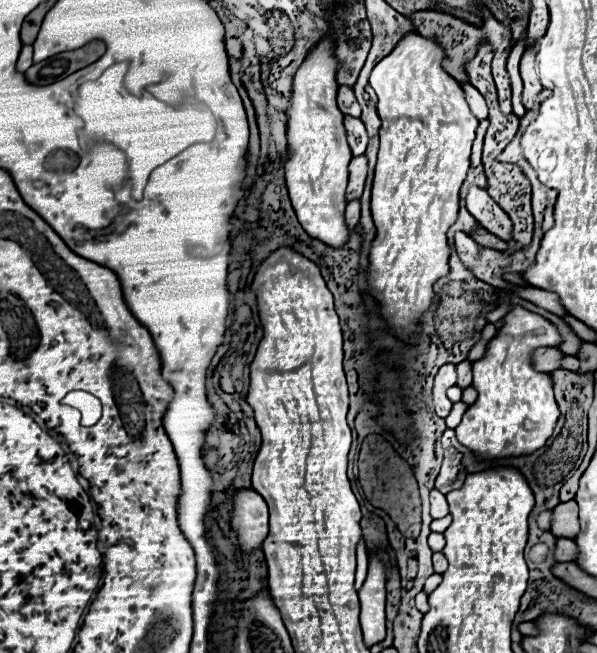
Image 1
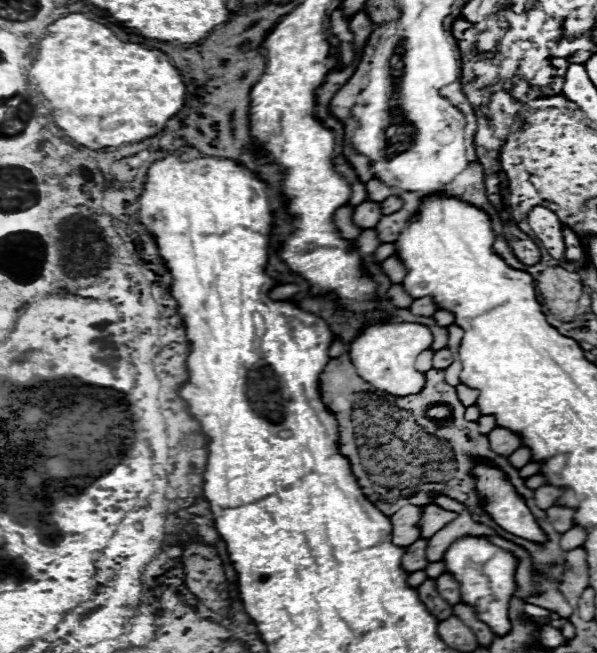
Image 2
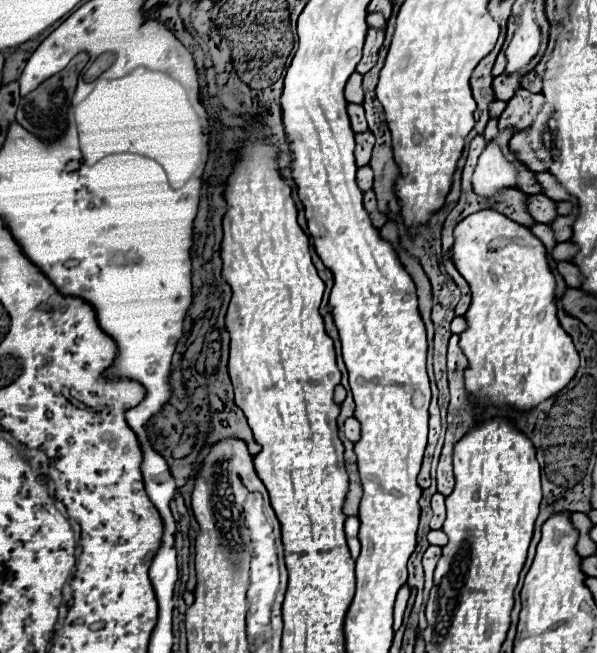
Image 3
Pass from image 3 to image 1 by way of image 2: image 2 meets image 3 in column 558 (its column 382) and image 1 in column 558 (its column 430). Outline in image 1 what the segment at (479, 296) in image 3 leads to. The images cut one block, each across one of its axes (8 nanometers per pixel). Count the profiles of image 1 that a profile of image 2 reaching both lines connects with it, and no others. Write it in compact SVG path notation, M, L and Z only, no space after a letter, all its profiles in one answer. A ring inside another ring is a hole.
M516 306L500 322L500 332L488 344L482 360L472 364L478 400L468 406L456 428L458 440L474 452L478 460L532 454L546 444L558 422L560 410L554 400L552 380L530 366L530 356L540 346L560 344L558 330L542 316Z

